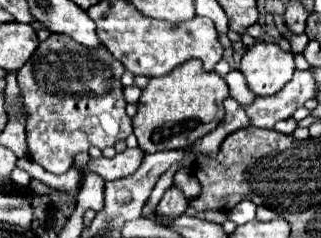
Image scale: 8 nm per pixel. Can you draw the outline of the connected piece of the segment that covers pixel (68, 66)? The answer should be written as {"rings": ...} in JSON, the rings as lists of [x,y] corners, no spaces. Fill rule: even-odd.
{"rings":[[[51,34],[47,40],[39,42],[33,56],[17,70],[17,82],[21,88],[21,104],[25,110],[25,134],[29,146],[29,158],[51,174],[63,174],[71,168],[73,158],[79,152],[89,152],[89,148],[115,146],[117,140],[125,140],[133,132],[131,118],[125,112],[123,98],[123,64],[103,46],[87,48],[67,34]]]}

